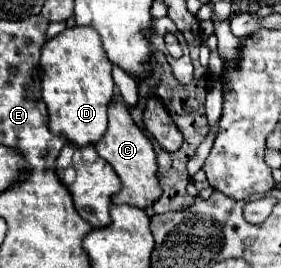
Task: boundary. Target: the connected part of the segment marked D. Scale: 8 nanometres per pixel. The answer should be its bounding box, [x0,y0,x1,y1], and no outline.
[41,27,113,147]

